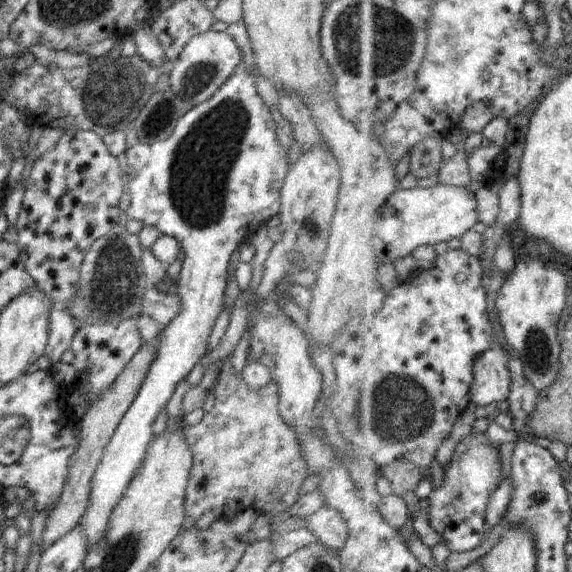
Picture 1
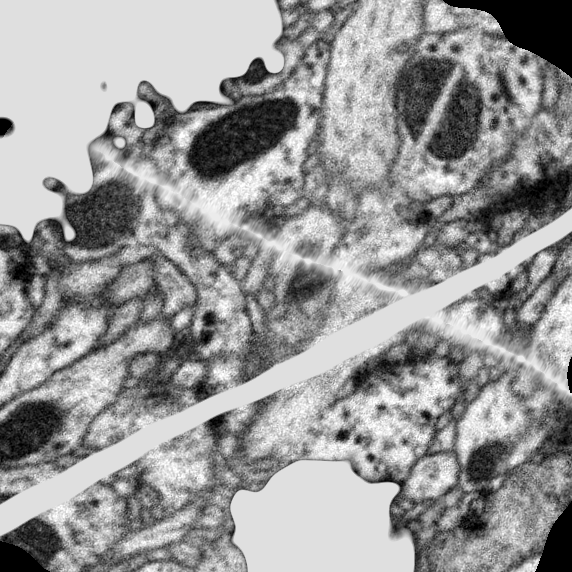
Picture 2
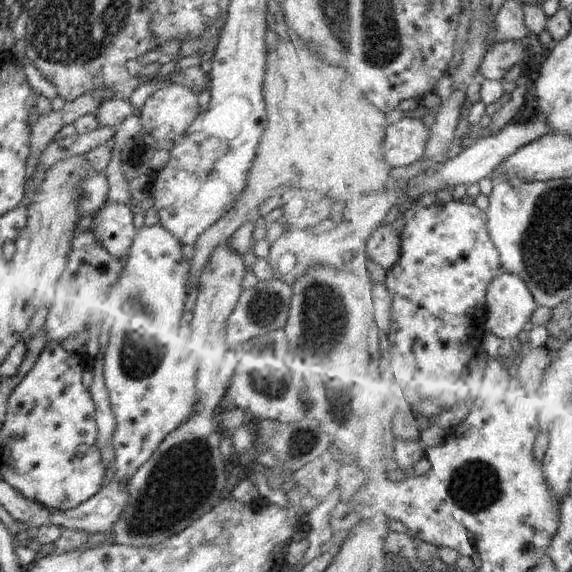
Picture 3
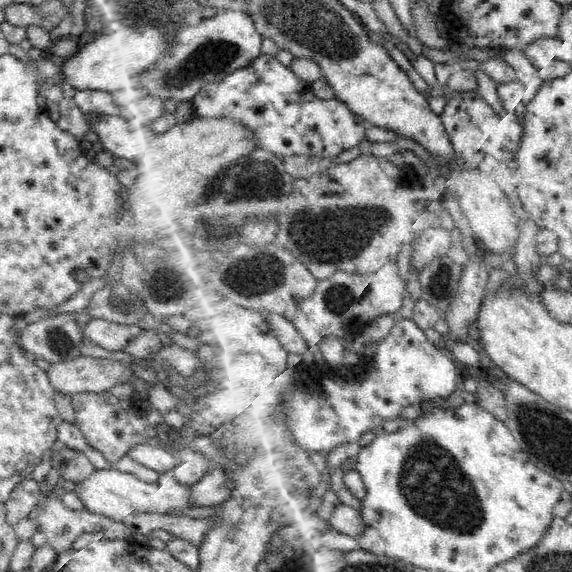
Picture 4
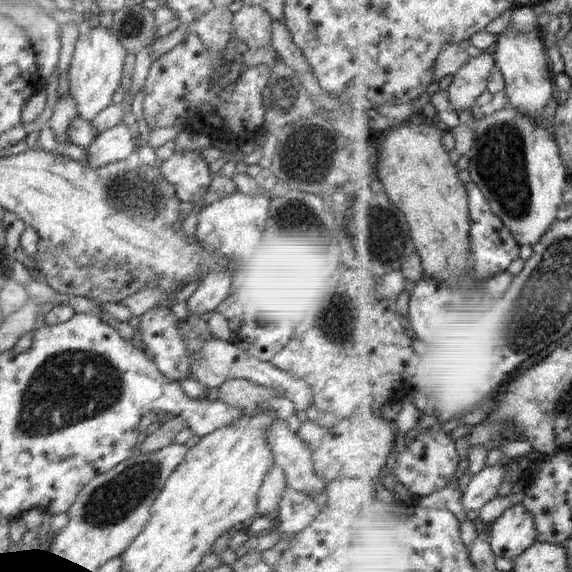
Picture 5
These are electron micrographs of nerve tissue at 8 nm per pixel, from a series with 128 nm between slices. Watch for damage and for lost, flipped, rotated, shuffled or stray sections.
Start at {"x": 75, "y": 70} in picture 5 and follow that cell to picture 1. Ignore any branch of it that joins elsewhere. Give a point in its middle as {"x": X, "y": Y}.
{"x": 22, "y": 334}

